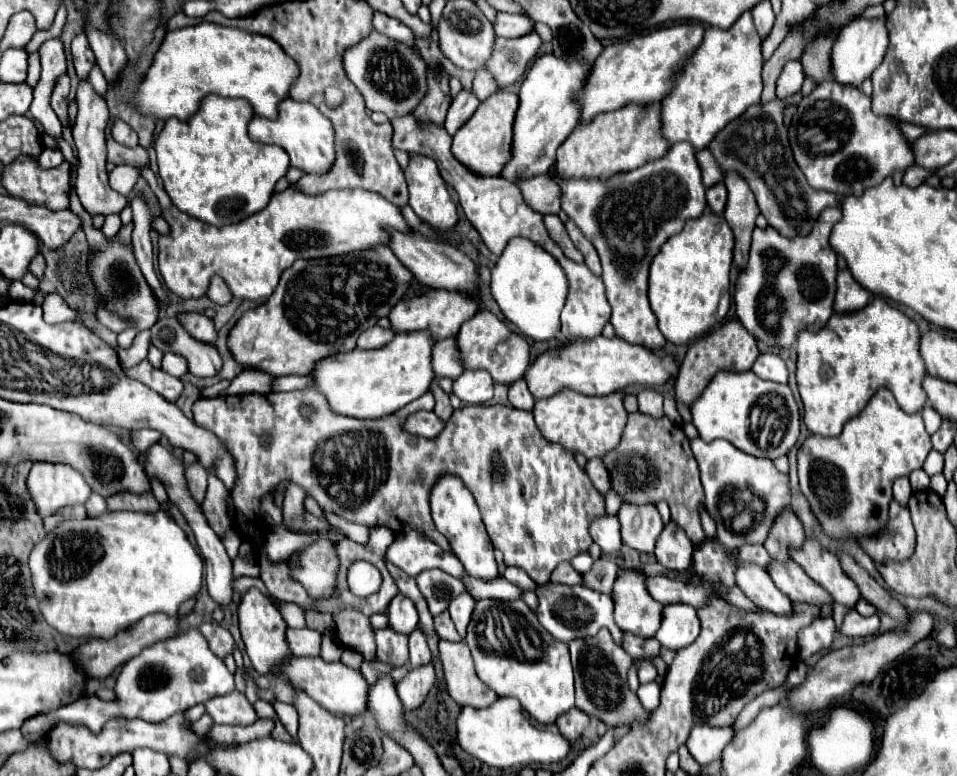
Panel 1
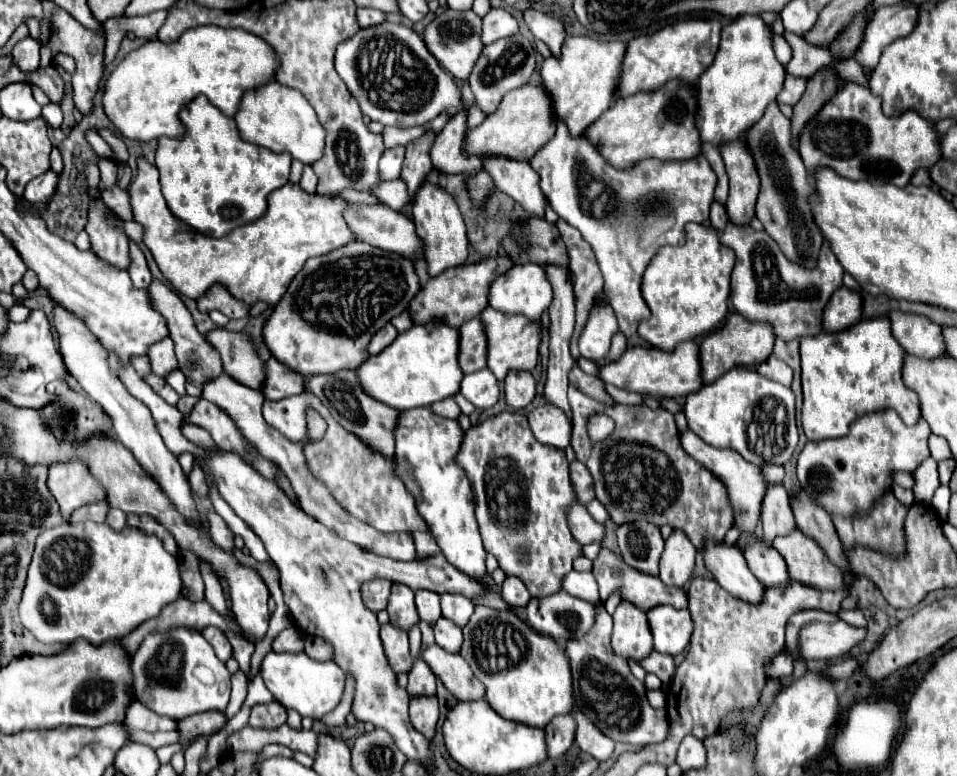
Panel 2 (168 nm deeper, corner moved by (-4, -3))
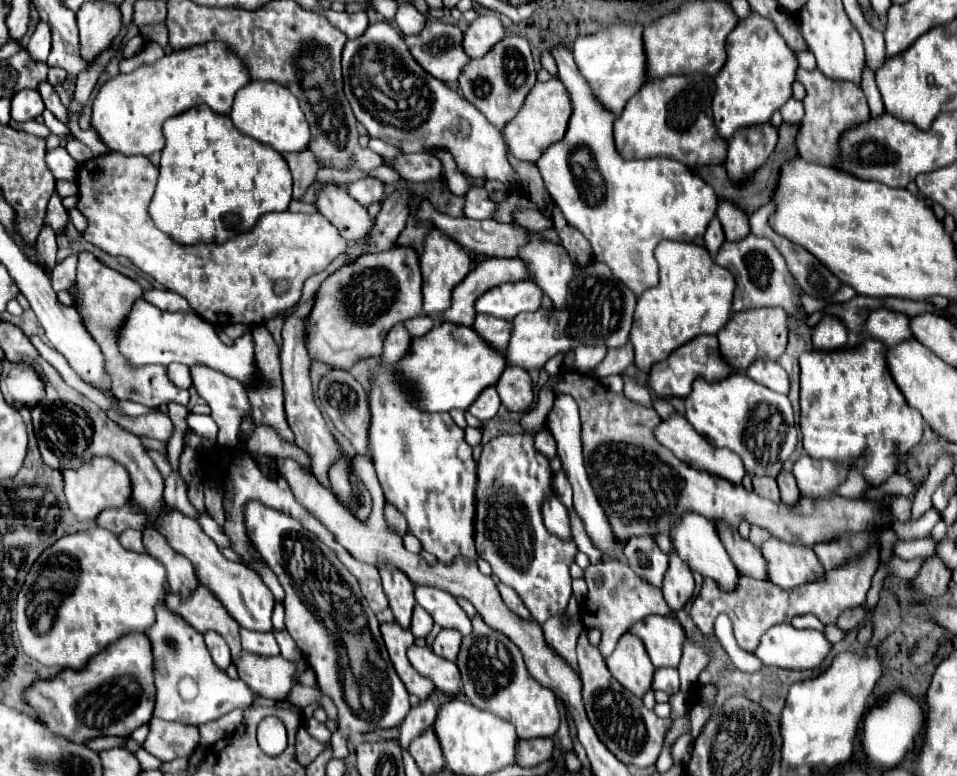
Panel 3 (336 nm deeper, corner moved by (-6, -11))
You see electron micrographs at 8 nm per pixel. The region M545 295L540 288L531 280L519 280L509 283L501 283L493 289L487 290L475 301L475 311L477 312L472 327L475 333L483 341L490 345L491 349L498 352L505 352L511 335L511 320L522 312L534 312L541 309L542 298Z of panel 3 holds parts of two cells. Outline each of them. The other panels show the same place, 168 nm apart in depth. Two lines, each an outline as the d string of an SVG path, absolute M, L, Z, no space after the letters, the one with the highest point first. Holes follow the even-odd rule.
M531 280L501 283L478 297L475 311L477 314L513 320L522 312L541 309L543 295L545 293Z
M477 314L472 327L491 349L505 352L511 335L511 320L500 319L490 314Z

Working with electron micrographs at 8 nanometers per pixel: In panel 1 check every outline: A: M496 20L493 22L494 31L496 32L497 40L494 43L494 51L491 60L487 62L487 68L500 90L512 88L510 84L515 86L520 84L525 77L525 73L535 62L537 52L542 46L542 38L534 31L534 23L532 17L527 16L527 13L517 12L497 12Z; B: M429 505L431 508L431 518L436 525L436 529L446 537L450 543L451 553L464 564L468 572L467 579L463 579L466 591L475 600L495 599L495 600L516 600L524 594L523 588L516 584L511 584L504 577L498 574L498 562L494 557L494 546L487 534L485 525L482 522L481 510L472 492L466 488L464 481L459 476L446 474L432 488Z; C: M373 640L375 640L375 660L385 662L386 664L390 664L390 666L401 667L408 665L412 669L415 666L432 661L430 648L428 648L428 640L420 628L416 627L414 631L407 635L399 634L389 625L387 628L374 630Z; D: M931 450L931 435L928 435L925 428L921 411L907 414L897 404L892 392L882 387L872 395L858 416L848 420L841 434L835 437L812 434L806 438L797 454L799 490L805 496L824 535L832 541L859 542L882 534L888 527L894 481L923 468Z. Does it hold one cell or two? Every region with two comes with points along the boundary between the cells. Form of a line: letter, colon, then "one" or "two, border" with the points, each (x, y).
A: two, border (533, 31), (518, 37), (497, 37)
B: two, border (468, 575), (483, 581), (499, 578)
C: two, border (409, 635), (408, 650), (407, 664)
D: one

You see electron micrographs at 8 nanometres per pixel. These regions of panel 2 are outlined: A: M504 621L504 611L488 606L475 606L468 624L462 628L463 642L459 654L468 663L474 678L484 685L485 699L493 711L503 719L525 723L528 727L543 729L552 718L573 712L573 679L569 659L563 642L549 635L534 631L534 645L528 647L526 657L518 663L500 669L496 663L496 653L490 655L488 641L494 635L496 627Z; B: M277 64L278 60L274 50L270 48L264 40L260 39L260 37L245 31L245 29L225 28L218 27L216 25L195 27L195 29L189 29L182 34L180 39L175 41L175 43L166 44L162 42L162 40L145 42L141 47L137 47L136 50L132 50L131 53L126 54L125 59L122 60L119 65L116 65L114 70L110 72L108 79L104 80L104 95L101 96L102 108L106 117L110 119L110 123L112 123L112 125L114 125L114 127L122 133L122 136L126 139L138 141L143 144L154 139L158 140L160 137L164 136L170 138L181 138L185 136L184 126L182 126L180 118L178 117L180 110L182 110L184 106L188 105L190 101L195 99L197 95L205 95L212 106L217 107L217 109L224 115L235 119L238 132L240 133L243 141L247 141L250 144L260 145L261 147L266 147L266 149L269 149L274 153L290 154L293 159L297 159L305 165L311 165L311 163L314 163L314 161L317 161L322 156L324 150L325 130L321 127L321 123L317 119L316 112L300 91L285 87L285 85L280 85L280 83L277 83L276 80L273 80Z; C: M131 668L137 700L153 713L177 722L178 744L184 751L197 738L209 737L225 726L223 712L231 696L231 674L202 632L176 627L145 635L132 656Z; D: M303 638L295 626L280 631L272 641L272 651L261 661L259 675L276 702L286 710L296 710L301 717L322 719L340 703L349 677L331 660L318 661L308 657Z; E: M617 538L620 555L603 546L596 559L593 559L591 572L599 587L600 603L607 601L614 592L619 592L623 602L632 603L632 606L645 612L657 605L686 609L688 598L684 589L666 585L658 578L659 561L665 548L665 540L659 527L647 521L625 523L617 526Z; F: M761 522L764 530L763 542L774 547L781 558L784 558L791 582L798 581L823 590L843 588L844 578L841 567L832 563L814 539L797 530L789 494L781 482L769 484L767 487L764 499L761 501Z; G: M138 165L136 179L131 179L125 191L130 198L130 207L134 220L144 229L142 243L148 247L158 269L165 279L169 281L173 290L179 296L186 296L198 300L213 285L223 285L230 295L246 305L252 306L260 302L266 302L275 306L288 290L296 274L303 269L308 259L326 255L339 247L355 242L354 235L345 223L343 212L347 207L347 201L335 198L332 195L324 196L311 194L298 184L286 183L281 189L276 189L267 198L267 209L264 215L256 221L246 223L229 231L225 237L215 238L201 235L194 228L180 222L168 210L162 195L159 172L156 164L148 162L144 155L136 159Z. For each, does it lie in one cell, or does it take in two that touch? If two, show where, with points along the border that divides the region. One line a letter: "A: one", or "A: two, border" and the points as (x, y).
A: one
B: two, border (273, 80), (268, 80), (248, 90), (239, 99), (239, 105), (233, 117)
C: two, border (222, 712), (220, 710), (195, 712), (181, 718), (177, 722)
D: two, border (272, 650), (275, 652), (303, 651)
E: two, border (620, 555), (633, 568), (657, 576)
F: two, border (796, 529), (794, 528), (787, 534), (778, 535), (771, 542), (771, 545)
G: one

